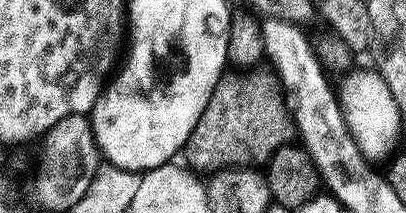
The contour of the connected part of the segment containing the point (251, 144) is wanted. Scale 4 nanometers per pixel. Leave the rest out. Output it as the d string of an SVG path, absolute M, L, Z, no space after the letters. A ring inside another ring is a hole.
M228 73L221 77L214 93L210 93L210 101L206 101L206 109L202 109L202 117L198 117L198 125L194 125L190 137L184 142L182 155L183 158L188 158L186 163L189 168L197 172L212 173L217 169L238 169L238 161L255 161L257 165L262 165L262 157L270 153L274 143L283 147L289 142L290 118L285 110L285 102L282 100L277 84L272 79L271 81L267 74L258 73L258 93L240 93L240 74ZM211 119L216 119L217 125L220 126L220 135L212 135Z

